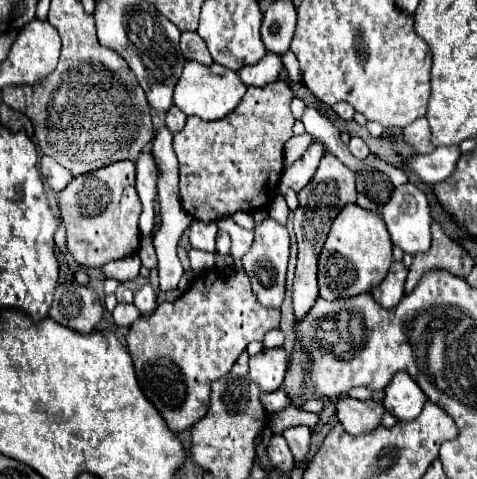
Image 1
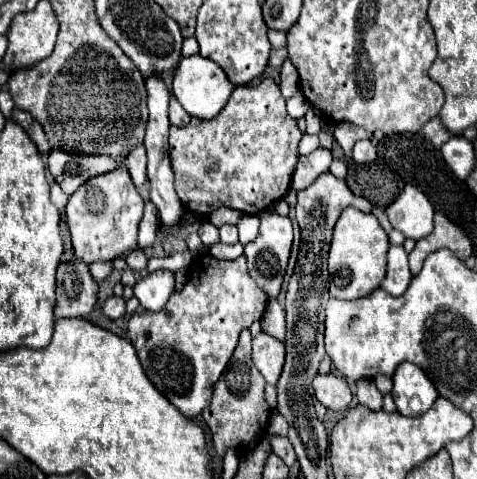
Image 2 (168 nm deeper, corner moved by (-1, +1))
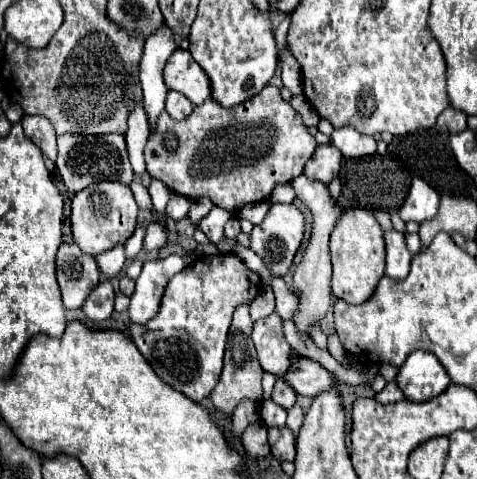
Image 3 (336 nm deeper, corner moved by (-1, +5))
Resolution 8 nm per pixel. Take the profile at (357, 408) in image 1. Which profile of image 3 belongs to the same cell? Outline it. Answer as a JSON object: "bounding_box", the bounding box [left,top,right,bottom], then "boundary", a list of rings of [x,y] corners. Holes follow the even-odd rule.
{"bounding_box":[284,359,334,397],"boundary":[[[300,359],[284,377],[290,381],[298,395],[310,397],[316,397],[318,393],[324,393],[334,385],[334,375],[312,359]]]}

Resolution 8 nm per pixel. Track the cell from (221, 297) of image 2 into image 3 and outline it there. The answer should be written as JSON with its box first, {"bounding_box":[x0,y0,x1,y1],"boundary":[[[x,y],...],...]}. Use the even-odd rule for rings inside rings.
{"bounding_box":[130,253,262,403],"boundary":[[[222,253],[222,255],[202,255],[188,267],[184,267],[180,273],[176,273],[164,291],[160,311],[154,319],[150,319],[144,325],[130,325],[130,337],[136,343],[138,351],[144,355],[144,359],[150,363],[150,367],[156,371],[156,375],[166,381],[172,389],[184,393],[194,403],[200,403],[204,397],[210,395],[216,381],[222,373],[222,357],[226,349],[228,329],[232,323],[232,313],[236,305],[252,303],[254,297],[262,293],[262,279],[256,277],[256,281],[250,277],[250,269],[246,267],[244,259],[240,259],[236,253]]]}

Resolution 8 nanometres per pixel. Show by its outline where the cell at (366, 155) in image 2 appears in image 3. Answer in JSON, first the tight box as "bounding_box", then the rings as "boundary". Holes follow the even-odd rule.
{"bounding_box":[332,127,376,159],"boundary":[[[344,127],[344,129],[336,129],[332,133],[332,143],[340,149],[340,153],[344,157],[356,159],[356,157],[364,157],[364,155],[372,155],[376,153],[376,141],[370,135],[362,135],[352,127]]]}

